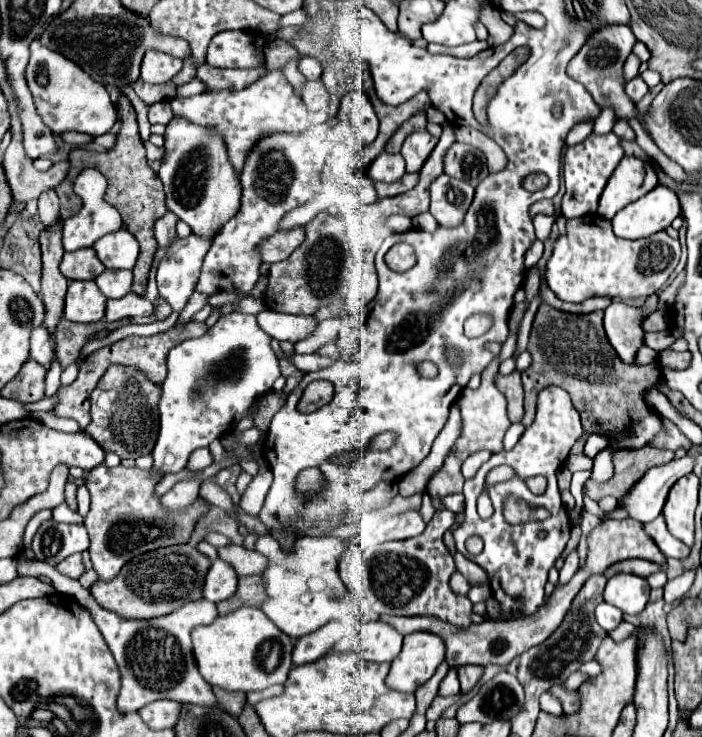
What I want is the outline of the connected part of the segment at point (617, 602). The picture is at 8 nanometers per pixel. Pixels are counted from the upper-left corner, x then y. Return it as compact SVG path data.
M617 574L609 578L605 602L623 610L623 614L639 614L649 600L649 584L635 574Z

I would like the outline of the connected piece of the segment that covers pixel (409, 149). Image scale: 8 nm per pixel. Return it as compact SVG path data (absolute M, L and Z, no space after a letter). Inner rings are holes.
M413 132L401 148L401 156L407 162L407 172L419 172L425 160L429 158L431 150L435 148L437 138L433 138L429 132Z

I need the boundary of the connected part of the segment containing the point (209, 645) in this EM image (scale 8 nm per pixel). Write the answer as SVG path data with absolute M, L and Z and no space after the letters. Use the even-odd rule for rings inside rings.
M243 606L231 614L219 616L213 624L197 626L191 632L193 654L197 668L207 684L219 686L227 692L255 692L265 690L273 684L285 684L291 662L293 644L287 634L283 634L261 608Z

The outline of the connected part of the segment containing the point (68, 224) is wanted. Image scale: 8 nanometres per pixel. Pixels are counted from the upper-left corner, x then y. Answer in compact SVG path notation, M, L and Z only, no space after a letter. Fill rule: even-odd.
M87 168L83 170L79 176L77 176L77 184L75 184L75 194L83 200L83 208L73 214L71 218L63 220L63 230L61 230L61 240L63 240L63 248L67 252L75 252L75 250L81 250L81 248L89 248L93 246L101 236L109 234L109 232L115 232L123 226L121 222L121 214L117 210L113 210L113 206L105 204L103 202L103 194L105 194L105 176L93 168Z

